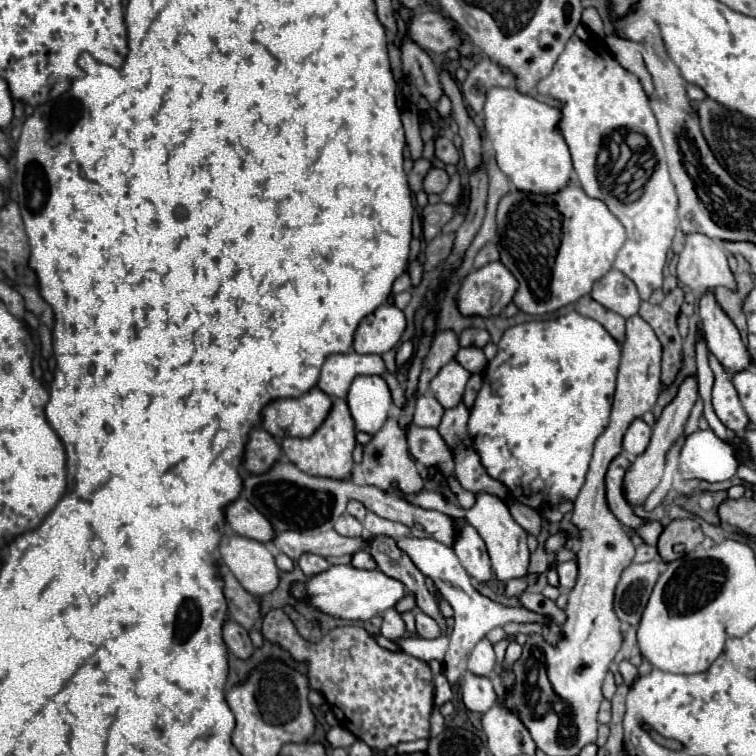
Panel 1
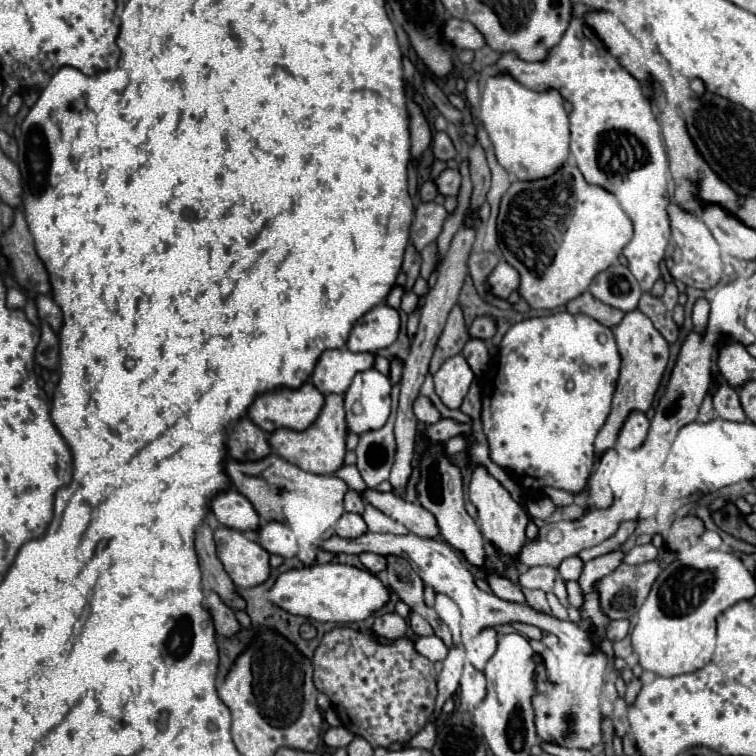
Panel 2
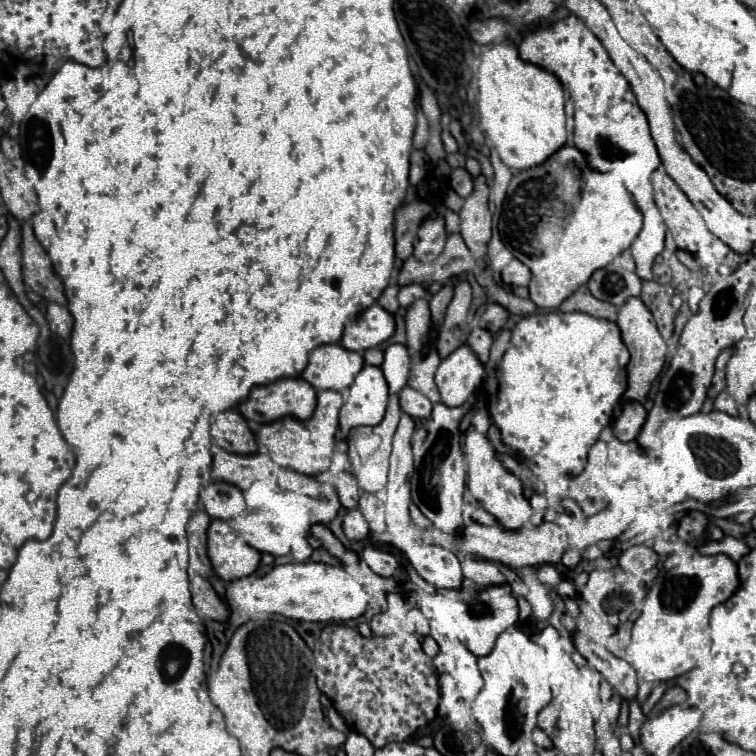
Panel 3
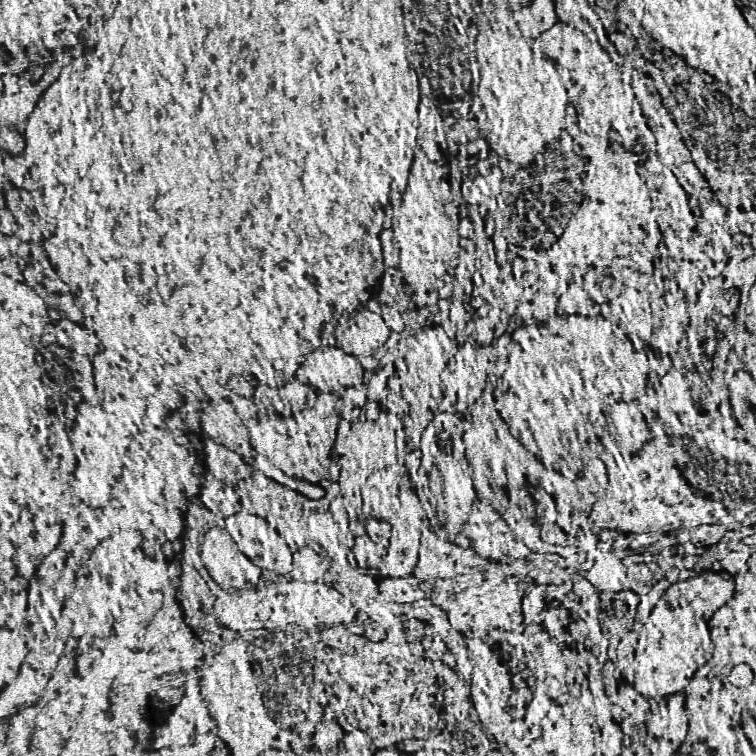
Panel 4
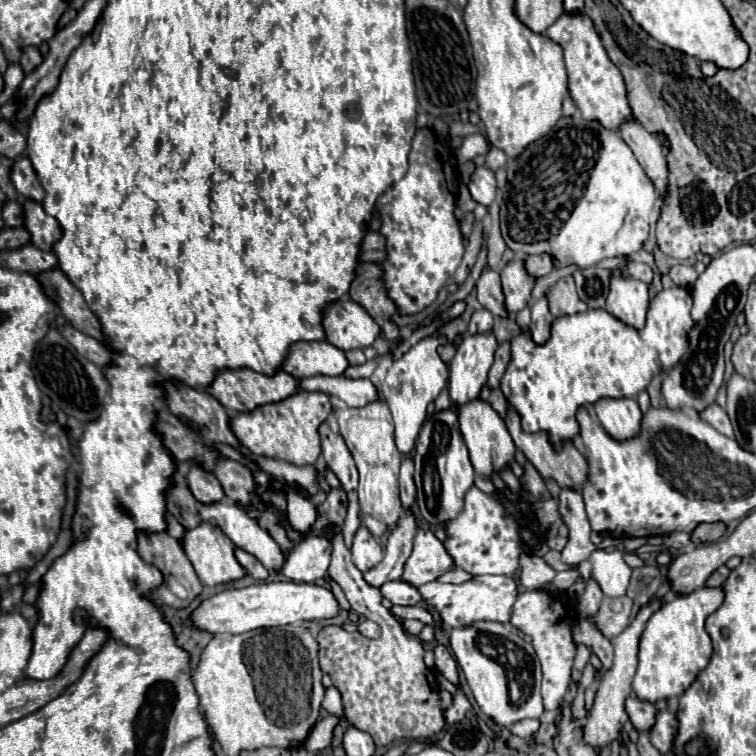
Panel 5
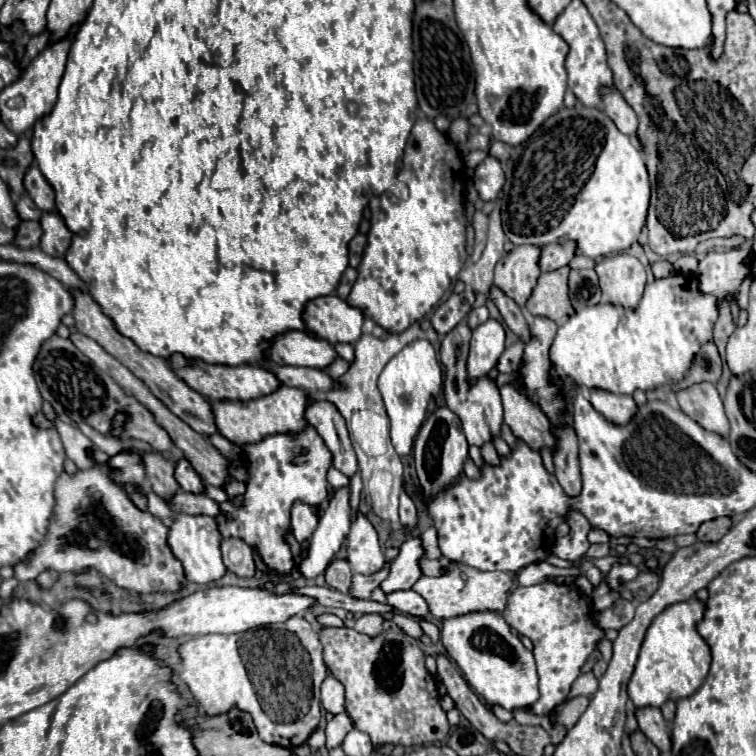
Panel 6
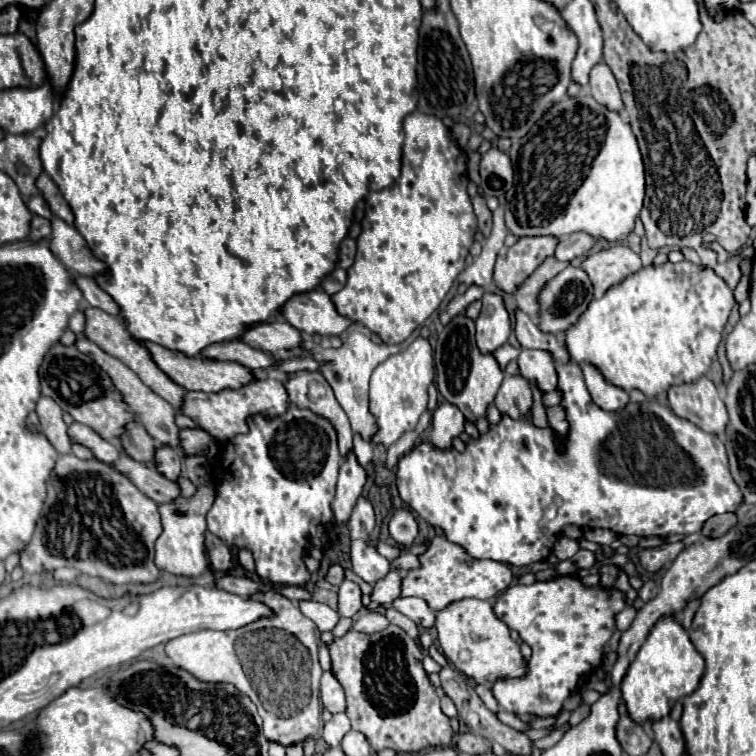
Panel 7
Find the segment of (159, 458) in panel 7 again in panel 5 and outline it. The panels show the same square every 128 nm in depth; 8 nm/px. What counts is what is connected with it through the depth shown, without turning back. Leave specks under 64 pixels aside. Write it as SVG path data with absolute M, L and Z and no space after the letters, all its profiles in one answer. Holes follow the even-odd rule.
M192 464L186 480L188 480L188 488L190 488L192 496L198 502L212 504L212 502L224 500L224 492L220 488L220 482L216 480L216 476L212 472L206 472L204 468Z

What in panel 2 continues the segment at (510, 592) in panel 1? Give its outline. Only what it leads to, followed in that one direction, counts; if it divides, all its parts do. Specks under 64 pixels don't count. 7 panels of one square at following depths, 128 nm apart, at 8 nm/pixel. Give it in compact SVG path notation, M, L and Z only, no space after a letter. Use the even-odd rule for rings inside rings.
M534 566L534 568L528 568L524 574L520 574L520 586L524 586L524 588L540 588L544 592L552 592L556 578L558 578L556 568Z

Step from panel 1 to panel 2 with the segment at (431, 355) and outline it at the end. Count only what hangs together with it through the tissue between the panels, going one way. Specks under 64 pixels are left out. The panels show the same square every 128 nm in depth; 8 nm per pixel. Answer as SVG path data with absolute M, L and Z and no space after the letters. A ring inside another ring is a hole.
M456 304L448 316L448 322L444 326L444 332L438 340L438 346L436 346L436 352L432 356L432 362L430 362L430 374L436 374L438 368L442 366L444 360L448 360L450 356L456 356L462 352L464 344L470 340L468 336L468 328L466 328L466 322L464 322L464 316L462 316L462 310L460 306Z

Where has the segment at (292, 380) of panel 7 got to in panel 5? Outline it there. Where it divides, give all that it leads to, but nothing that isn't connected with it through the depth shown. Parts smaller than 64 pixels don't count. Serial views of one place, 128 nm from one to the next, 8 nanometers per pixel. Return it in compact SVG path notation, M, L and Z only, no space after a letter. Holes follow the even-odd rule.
M324 422L318 428L320 432L320 442L322 442L322 456L328 464L328 468L338 476L338 480L342 482L342 488L354 490L358 486L358 470L354 466L352 454L348 452L344 438L336 432L332 432L330 424Z

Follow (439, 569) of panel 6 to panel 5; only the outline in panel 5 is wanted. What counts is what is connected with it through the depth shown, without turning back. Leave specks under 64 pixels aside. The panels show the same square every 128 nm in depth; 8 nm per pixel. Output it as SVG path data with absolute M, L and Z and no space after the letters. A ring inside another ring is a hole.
M450 568L450 570L446 570L438 580L440 582L452 582L452 584L460 584L460 582L466 582L466 580L470 580L472 576L468 574L468 572L464 572L464 570L460 570L460 568Z

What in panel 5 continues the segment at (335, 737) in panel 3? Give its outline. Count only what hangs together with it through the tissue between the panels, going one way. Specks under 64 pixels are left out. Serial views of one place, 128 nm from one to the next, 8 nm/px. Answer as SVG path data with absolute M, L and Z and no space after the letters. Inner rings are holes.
M326 716L326 718L318 720L316 726L312 728L308 740L304 742L304 748L308 752L318 752L318 750L328 748L330 742L332 742L332 730L334 730L336 724L338 724L336 716Z

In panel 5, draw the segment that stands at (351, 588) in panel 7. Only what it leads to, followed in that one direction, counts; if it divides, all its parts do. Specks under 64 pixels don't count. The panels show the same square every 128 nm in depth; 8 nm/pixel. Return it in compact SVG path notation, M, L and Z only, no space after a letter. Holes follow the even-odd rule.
M406 510L404 516L398 520L398 526L390 532L390 538L384 550L384 560L372 570L364 572L364 580L370 586L380 588L382 584L390 580L398 580L402 576L404 562L412 552L414 534L416 534L416 522L414 522L412 512Z

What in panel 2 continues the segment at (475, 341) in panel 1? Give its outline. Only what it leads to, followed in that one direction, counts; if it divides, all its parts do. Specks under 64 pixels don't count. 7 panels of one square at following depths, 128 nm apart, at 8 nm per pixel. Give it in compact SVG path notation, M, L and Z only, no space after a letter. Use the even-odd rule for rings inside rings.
M480 316L470 326L470 336L472 338L490 340L494 334L496 334L496 318L492 318L492 316Z

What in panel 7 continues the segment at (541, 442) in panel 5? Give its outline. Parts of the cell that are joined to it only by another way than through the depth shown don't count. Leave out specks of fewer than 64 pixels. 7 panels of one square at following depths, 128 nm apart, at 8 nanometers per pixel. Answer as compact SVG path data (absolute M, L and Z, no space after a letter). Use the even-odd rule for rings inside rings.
M520 374L506 376L494 398L494 404L502 414L522 418L532 408L532 390L528 380Z

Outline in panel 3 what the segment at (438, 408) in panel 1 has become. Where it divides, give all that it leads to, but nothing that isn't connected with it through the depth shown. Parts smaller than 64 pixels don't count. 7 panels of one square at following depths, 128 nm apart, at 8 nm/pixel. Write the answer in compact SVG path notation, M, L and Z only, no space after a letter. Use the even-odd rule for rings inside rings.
M410 386L402 388L400 394L398 394L398 398L400 398L400 408L402 408L408 416L412 416L412 418L426 420L426 418L430 416L430 412L432 412L432 402L430 402L424 394L416 392L416 390L410 388Z

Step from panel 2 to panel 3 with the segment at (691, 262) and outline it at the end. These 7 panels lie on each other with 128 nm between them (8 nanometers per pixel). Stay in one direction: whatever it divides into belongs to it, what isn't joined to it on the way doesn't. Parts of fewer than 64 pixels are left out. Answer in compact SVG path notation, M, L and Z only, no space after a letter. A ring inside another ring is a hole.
M662 168L652 174L652 186L654 202L678 248L696 252L700 244L712 244L714 236L706 228L700 212Z

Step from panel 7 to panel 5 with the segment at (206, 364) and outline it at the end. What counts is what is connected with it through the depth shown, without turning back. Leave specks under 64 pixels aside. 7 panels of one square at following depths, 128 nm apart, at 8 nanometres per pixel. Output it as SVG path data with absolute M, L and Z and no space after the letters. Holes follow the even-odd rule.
M238 368L220 370L216 376L218 378L214 380L212 394L224 398L228 394L228 388L232 388L246 410L254 410L256 406L268 402L280 402L298 390L296 378L288 376L284 370L276 370L276 374L266 376L250 368Z

